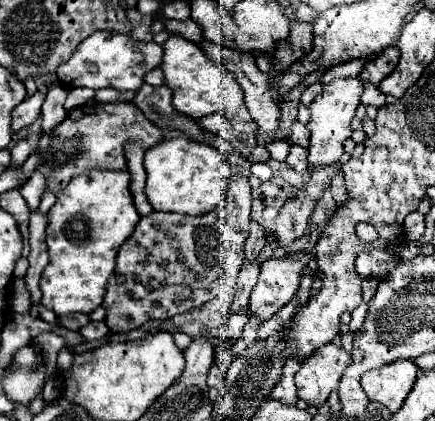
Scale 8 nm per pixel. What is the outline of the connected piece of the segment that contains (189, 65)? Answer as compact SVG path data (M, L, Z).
M170 36L162 48L164 48L164 60L160 68L164 72L166 86L172 90L172 106L178 112L188 114L192 118L222 114L232 124L232 128L240 134L258 130L258 124L252 120L252 116L246 110L244 92L238 80L234 80L234 76L230 76L230 72L226 72L222 64L210 60L210 56L206 56L206 52L198 48L198 44L188 42L182 36Z

